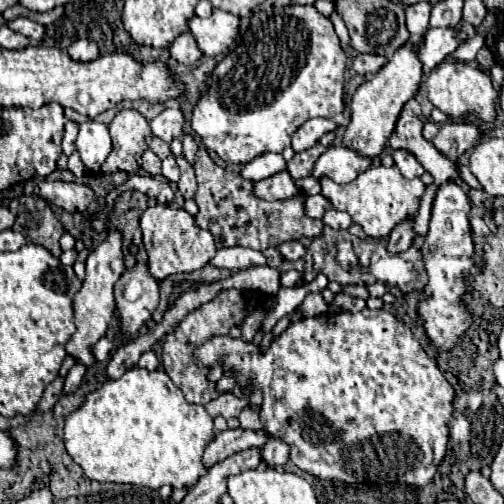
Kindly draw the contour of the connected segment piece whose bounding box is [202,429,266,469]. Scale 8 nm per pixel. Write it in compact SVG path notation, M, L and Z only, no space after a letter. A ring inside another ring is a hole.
M226 429L220 431L206 447L202 455L202 465L210 469L212 465L224 461L232 453L238 453L240 449L248 449L248 445L264 445L266 433L264 431L246 431L246 429Z

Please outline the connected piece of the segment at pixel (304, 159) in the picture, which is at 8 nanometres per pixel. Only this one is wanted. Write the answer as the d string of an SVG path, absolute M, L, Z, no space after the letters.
M316 143L312 149L306 149L304 153L296 153L294 159L288 163L288 171L290 171L290 175L292 175L294 179L312 175L312 169L314 169L316 159L318 159L326 149L328 149L328 147L324 147L322 143Z

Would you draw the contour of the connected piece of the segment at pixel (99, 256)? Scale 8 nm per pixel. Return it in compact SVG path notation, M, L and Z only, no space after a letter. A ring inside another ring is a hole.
M110 229L106 239L90 253L86 259L86 277L82 283L82 289L74 297L74 317L76 317L76 333L66 345L66 351L74 355L78 361L86 363L88 367L94 363L94 355L90 353L90 347L106 335L108 323L112 321L112 313L116 309L114 303L114 293L112 287L120 279L120 275L126 271L124 265L124 241L122 241L122 231L120 229Z

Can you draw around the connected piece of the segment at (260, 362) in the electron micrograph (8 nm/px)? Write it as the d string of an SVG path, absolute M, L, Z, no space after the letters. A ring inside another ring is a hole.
M364 309L360 313L324 313L320 317L308 317L308 319L300 319L298 323L292 323L278 341L274 341L270 345L270 349L266 353L260 353L258 347L254 347L252 343L244 343L240 339L230 339L230 337L212 337L208 339L202 347L196 349L196 363L204 365L204 367L214 367L220 359L224 359L224 367L234 369L236 373L236 381L242 383L242 387L246 387L248 379L254 381L254 389L262 389L264 393L264 403L262 403L262 421L266 425L266 431L270 431L270 435L280 437L282 441L286 441L290 445L290 461L294 465L298 465L302 471L318 477L318 479L336 479L336 481L344 481L344 483L364 483L364 481L372 481L372 483L408 483L408 485L426 485L432 481L440 461L446 455L446 445L448 445L448 419L452 415L452 387L448 385L448 381L444 379L444 375L440 373L438 365L426 355L426 351L422 349L422 345L418 343L418 339L414 337L414 333L410 331L408 325L404 325L400 319L396 319L392 313L380 309L380 311L370 311ZM384 439L392 439L386 447ZM346 451L350 451L350 463L346 459Z

